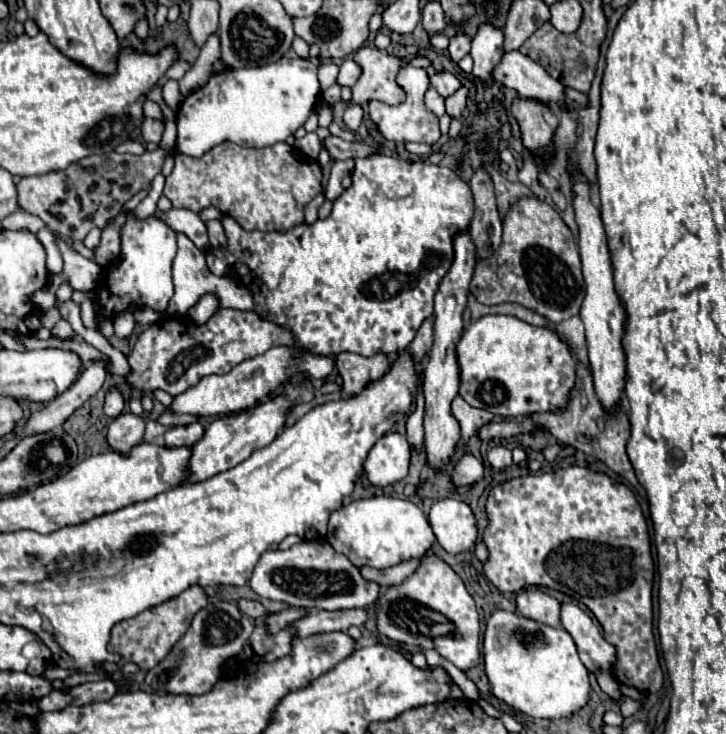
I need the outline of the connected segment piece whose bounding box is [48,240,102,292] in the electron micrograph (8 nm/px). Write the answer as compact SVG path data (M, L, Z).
M58 240L58 248L60 248L62 258L64 258L64 270L58 276L50 276L48 290L56 292L56 288L64 280L68 280L74 290L82 290L82 292L94 290L102 278L102 266L98 266L96 262L74 252L64 240Z

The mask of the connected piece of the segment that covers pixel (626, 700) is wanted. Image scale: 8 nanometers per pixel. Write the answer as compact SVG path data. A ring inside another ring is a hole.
M622 695L620 711L623 717L629 717L638 712L642 707L640 702L634 701L629 697Z

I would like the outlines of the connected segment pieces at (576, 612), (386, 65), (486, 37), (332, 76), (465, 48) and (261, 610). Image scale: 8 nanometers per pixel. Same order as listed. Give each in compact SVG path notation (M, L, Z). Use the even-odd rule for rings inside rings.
M562 604L560 622L562 628L574 638L578 656L590 672L596 672L598 668L604 668L608 672L612 670L616 650L602 638L592 618L582 608L574 604Z
M362 46L354 54L354 60L362 66L362 76L352 86L352 102L366 104L370 100L382 100L398 104L404 100L404 90L396 86L396 74L402 66L400 58L372 46Z
M482 24L478 28L478 34L472 40L472 60L474 60L474 72L472 76L482 80L484 84L494 84L494 68L500 64L504 48L504 34L492 24Z
M322 62L320 64L320 70L318 70L318 78L320 78L320 86L322 86L322 92L332 86L332 82L336 82L338 78L338 72L340 72L340 66L336 62Z
M458 34L456 38L450 40L450 46L448 46L448 52L450 52L450 58L452 62L460 62L468 52L470 52L470 38L466 34Z
M240 600L238 606L240 606L240 610L242 610L246 616L250 616L250 618L262 618L262 616L266 616L266 608L264 608L260 602Z

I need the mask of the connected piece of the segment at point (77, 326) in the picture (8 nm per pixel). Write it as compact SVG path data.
M68 300L68 302L64 302L58 308L60 308L60 316L72 324L72 328L74 328L76 334L80 334L82 330L86 330L84 324L82 324L82 318L80 318L80 306L74 300Z

